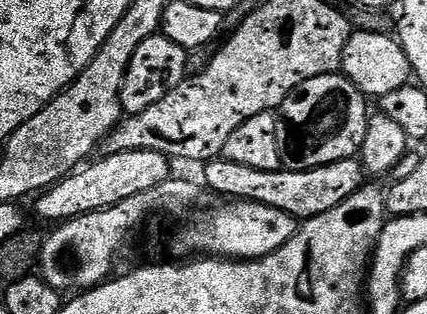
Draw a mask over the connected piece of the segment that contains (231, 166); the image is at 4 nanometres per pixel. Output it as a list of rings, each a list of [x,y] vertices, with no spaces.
[[[222,158],[208,160],[202,165],[202,183],[211,188],[219,196],[231,196],[232,201],[252,200],[265,206],[273,206],[273,210],[285,210],[285,214],[295,217],[296,221],[311,220],[315,216],[325,214],[345,198],[349,198],[365,183],[363,165],[358,159],[342,160],[326,164],[313,170],[253,170],[249,166],[237,166],[237,162],[229,162]]]

